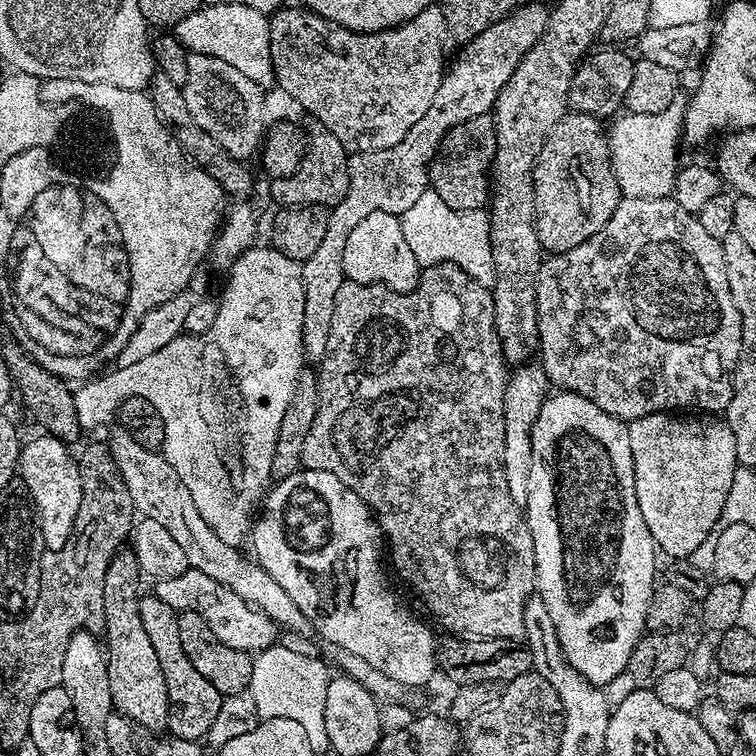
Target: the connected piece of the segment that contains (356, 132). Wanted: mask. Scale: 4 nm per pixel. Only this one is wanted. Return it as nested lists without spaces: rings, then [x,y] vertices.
[[[436,2],[413,20],[381,32],[355,32],[303,6],[281,7],[271,13],[268,25],[276,84],[301,104],[311,119],[322,122],[352,154],[398,146],[410,134],[414,122],[422,122],[422,114],[430,110],[430,102],[434,102],[434,94],[438,94],[440,79],[446,71],[444,43],[449,43],[450,37],[443,7]]]

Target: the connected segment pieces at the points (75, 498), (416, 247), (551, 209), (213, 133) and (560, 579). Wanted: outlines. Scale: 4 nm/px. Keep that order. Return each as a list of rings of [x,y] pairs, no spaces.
[[[39,434],[25,443],[20,450],[18,476],[22,481],[40,518],[40,529],[44,547],[49,552],[57,552],[67,546],[72,539],[72,531],[78,518],[78,510],[85,500],[80,477],[80,465],[70,453],[69,445],[56,436]]]
[[[429,190],[422,194],[422,198],[418,198],[418,202],[414,202],[414,206],[410,206],[410,210],[402,213],[400,225],[402,234],[406,234],[406,242],[409,243],[410,250],[414,250],[414,258],[422,266],[450,262],[454,266],[466,270],[466,274],[470,274],[470,278],[474,278],[482,286],[492,288],[495,285],[498,273],[492,249],[492,221],[487,211],[454,210],[450,206],[446,206],[446,202],[442,202],[442,198],[438,198],[436,192]]]
[[[569,110],[554,126],[550,138],[542,146],[542,154],[536,159],[534,182],[536,183],[536,233],[540,239],[540,247],[545,253],[569,252],[574,246],[582,246],[614,214],[620,205],[622,193],[612,171],[612,149],[608,142],[608,134],[597,117]]]
[[[188,52],[187,60],[188,73],[183,90],[190,118],[194,118],[194,122],[202,126],[202,130],[206,130],[206,134],[210,134],[210,138],[214,138],[214,142],[218,142],[218,146],[222,146],[222,150],[234,159],[244,162],[249,159],[247,156],[255,152],[257,155],[266,135],[265,89],[250,82],[242,70],[222,62],[222,58]]]
[[[561,392],[549,395],[541,407],[541,414],[533,428],[533,465],[530,466],[528,500],[526,503],[526,519],[530,526],[530,534],[534,538],[534,554],[536,555],[535,587],[542,597],[550,618],[554,621],[554,630],[558,632],[558,642],[562,646],[562,654],[568,659],[569,666],[584,680],[591,684],[605,686],[611,680],[625,675],[630,654],[634,654],[634,646],[640,637],[645,635],[646,610],[650,606],[652,589],[657,587],[656,542],[647,529],[646,521],[638,506],[638,495],[635,493],[634,459],[630,450],[630,434],[625,421],[606,414],[606,410],[598,410],[594,402],[582,398],[577,392]]]

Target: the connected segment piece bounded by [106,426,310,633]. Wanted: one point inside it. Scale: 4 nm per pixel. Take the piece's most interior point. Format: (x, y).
(156, 491)

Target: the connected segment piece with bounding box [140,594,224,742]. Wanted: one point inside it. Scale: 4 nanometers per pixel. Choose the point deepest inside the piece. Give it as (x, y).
(193, 705)

